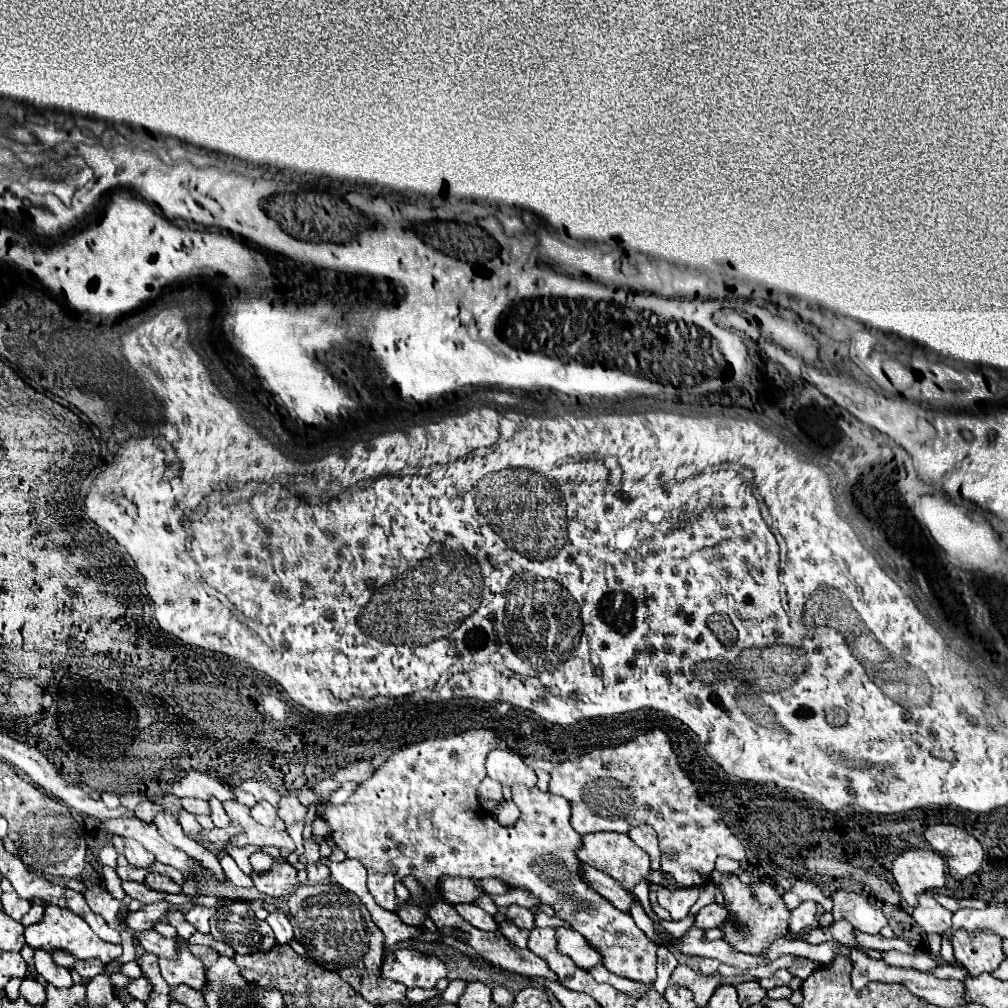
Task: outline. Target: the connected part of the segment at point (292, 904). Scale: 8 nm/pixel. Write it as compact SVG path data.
M336 883L298 885L288 899L288 907L288 919L292 921L296 941L306 947L306 953L316 963L338 971L346 983L350 983L366 1001L372 1001L374 1005L386 1005L390 1001L410 1005L404 985L396 981L382 981L380 965L384 955L384 935L370 919L364 903L352 891L346 891Z

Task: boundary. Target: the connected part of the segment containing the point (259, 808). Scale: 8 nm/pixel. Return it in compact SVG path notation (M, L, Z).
M258 801L254 807L252 807L252 817L256 821L262 821L262 823L268 823L268 825L274 825L278 823L278 815L276 815L276 809L268 803L268 801Z

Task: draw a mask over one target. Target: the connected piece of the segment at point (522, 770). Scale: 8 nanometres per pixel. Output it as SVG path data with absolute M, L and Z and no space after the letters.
M494 749L492 753L488 753L486 759L486 771L488 777L492 777L494 781L502 783L502 785L516 785L522 783L526 787L534 787L536 785L536 773L522 761L522 757L514 751L508 749Z

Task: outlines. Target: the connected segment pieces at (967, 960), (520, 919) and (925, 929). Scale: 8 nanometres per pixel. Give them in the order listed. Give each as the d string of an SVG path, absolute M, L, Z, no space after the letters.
M952 931L952 947L956 961L970 971L972 977L992 973L1002 961L1002 939L992 931Z
M510 905L506 917L514 921L514 925L520 929L534 929L534 913L530 909L524 909L520 905Z
M922 893L918 897L918 905L912 913L916 923L922 927L922 933L944 933L948 927L952 927L952 913L936 903L932 893Z

